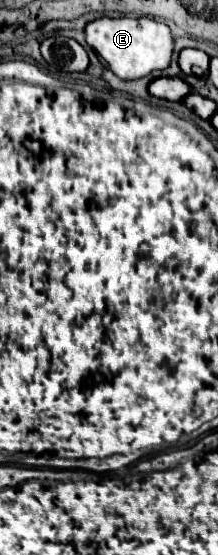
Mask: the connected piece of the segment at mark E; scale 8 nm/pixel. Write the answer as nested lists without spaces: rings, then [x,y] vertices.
[[[101,17],[85,27],[85,39],[89,47],[107,63],[107,67],[123,81],[141,79],[153,71],[163,71],[171,63],[173,55],[173,35],[171,29],[149,17]]]

